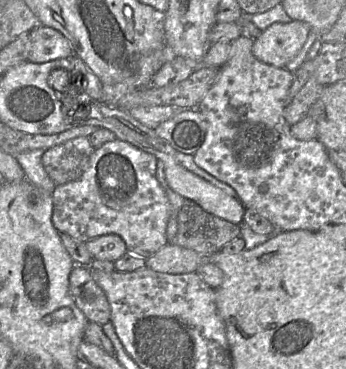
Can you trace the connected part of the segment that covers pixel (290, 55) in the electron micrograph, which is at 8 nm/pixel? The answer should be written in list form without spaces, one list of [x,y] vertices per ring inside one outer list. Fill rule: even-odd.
[[[303,21],[273,23],[254,39],[252,53],[266,64],[286,67],[303,47],[309,32],[309,24]]]

